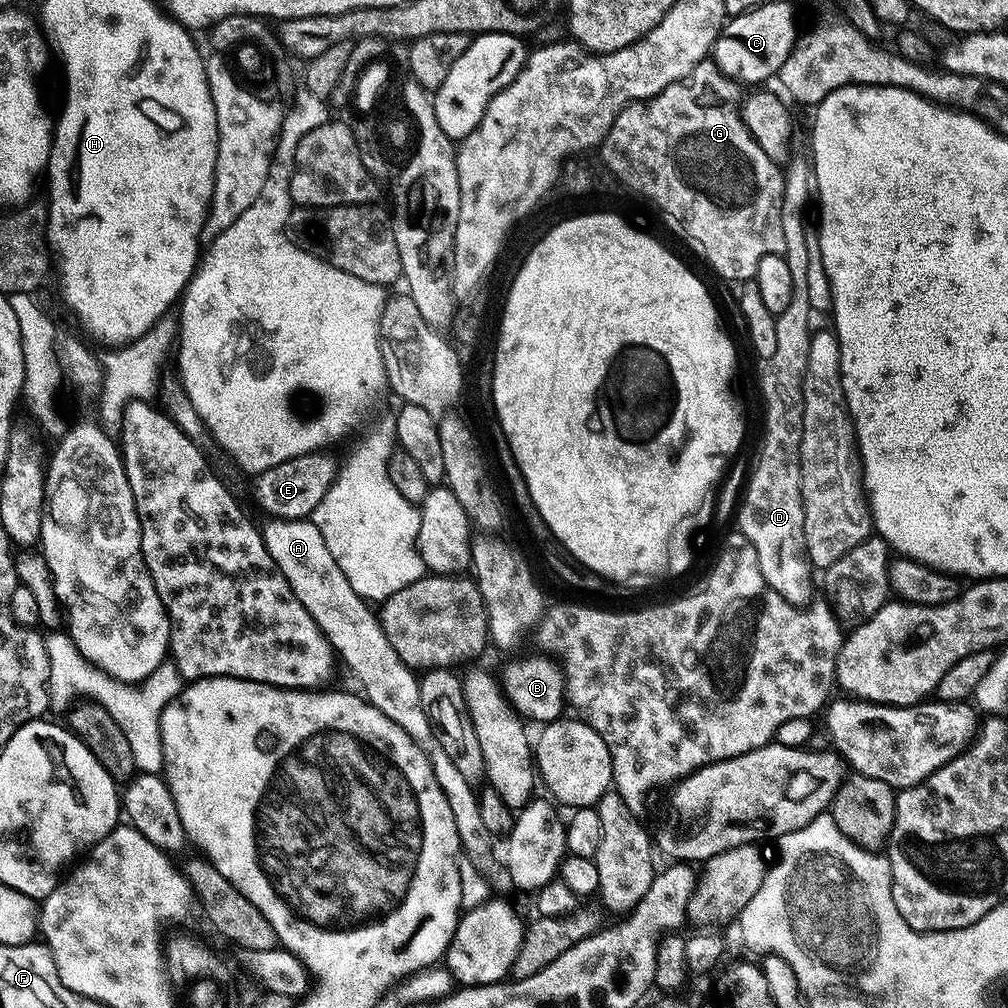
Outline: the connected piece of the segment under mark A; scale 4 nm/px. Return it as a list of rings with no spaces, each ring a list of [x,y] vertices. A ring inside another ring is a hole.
[[[268,518],[265,521],[262,535],[270,558],[274,558],[286,582],[290,582],[290,590],[294,590],[298,602],[302,602],[310,618],[318,622],[322,634],[332,644],[333,653],[339,659],[341,656],[345,666],[356,675],[364,699],[382,710],[390,722],[402,726],[404,735],[419,751],[428,754],[432,748],[442,748],[442,742],[436,744],[438,738],[428,721],[428,709],[422,706],[417,673],[405,666],[394,646],[390,646],[390,638],[386,638],[382,630],[379,615],[375,611],[371,612],[369,602],[354,592],[330,554],[318,527],[310,518]]]

